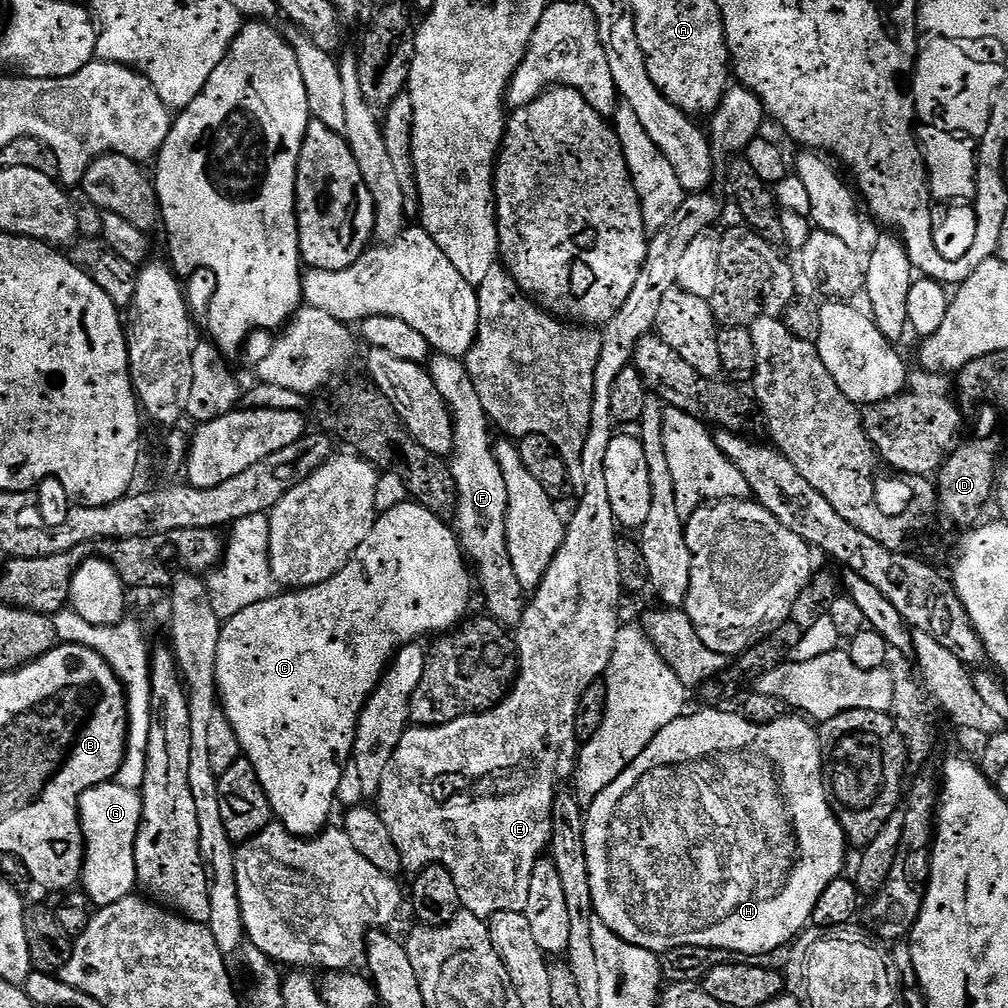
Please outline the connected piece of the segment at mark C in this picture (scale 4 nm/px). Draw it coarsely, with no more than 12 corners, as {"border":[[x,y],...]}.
{"border":[[419,502],[334,578],[223,621],[216,681],[273,817],[319,836],[368,695],[469,615]]}

